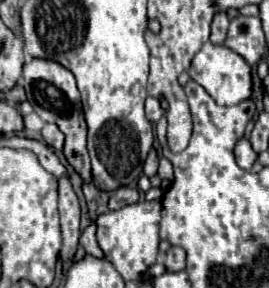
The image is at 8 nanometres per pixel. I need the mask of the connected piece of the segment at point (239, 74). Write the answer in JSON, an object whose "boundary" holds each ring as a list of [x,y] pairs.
{"boundary":[[[204,43],[200,51],[194,55],[192,65],[188,69],[188,75],[206,89],[206,93],[220,105],[236,105],[244,99],[250,97],[252,93],[252,75],[248,63],[236,55],[232,49],[224,45],[214,45],[214,43]]]}

